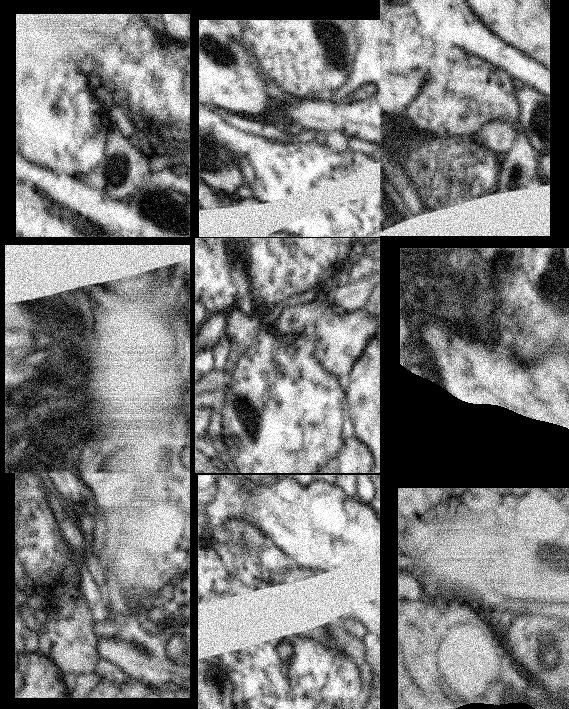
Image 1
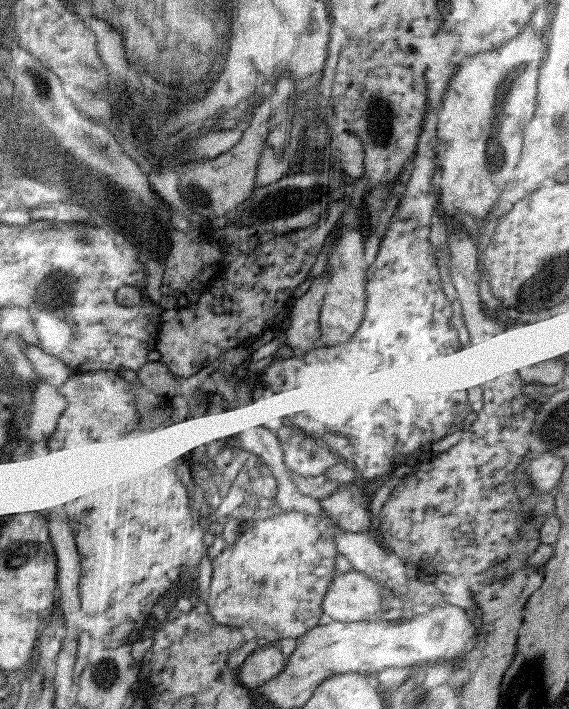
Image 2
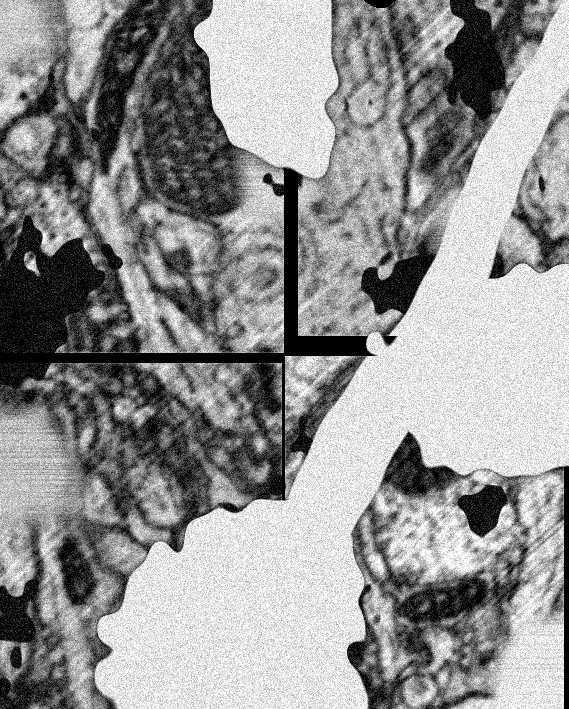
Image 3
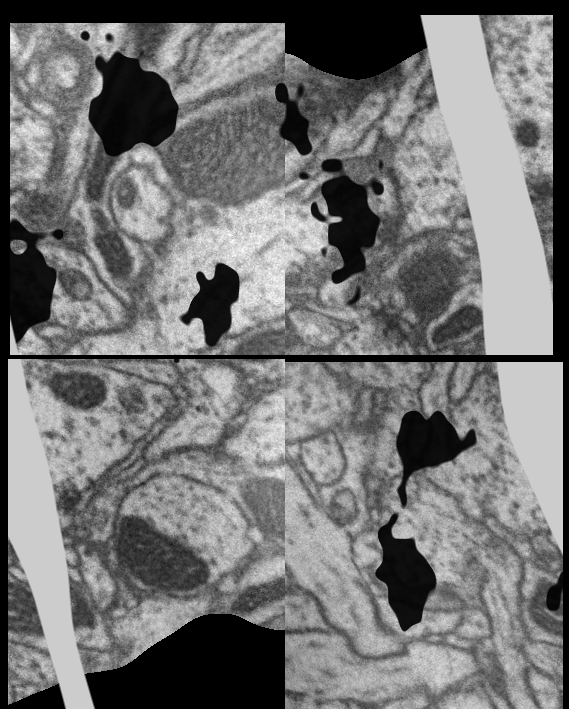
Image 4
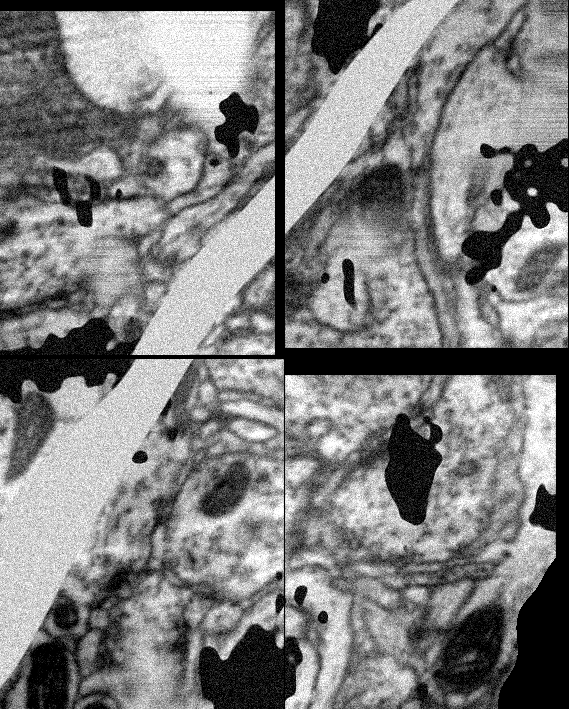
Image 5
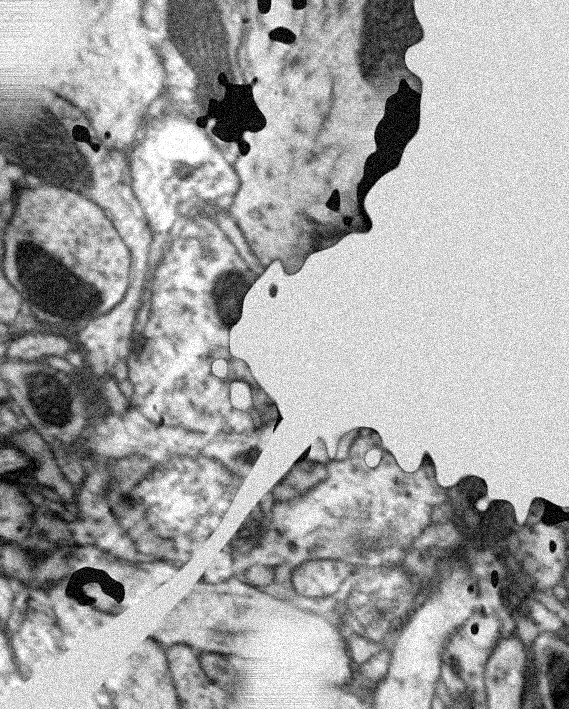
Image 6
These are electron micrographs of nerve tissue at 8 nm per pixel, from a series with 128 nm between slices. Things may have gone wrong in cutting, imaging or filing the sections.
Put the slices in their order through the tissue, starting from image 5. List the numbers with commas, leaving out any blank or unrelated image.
5, 1, 2, 4, 6, 3

